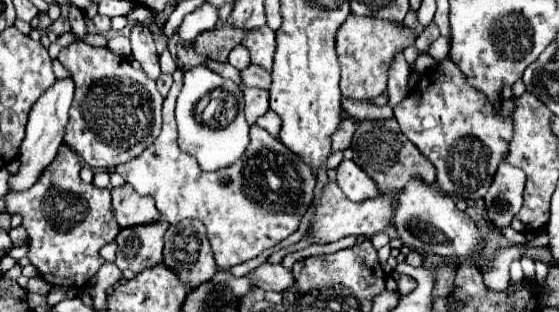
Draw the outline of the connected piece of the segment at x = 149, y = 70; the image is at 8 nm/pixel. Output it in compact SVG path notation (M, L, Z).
M135 25L129 39L131 39L133 59L139 61L141 69L145 71L145 75L149 79L157 81L161 77L161 69L159 69L159 55L155 51L155 43L153 43L153 33L143 25Z

